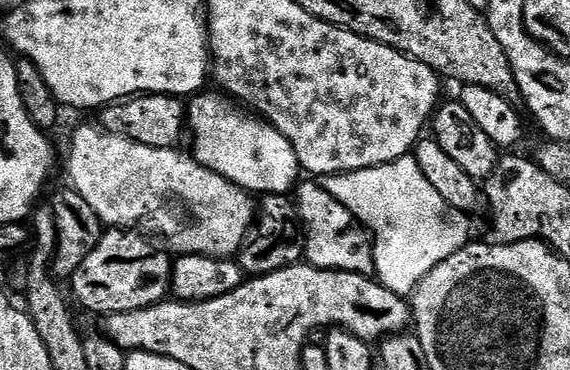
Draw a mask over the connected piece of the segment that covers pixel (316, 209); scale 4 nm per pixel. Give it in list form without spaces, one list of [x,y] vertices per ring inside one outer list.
[[[317,181],[309,182],[313,183],[302,182],[295,191],[295,206],[305,236],[305,259],[312,266],[328,271],[350,271],[372,276],[375,271],[375,257],[368,230],[355,225],[352,213],[339,200],[331,197],[324,185]]]

